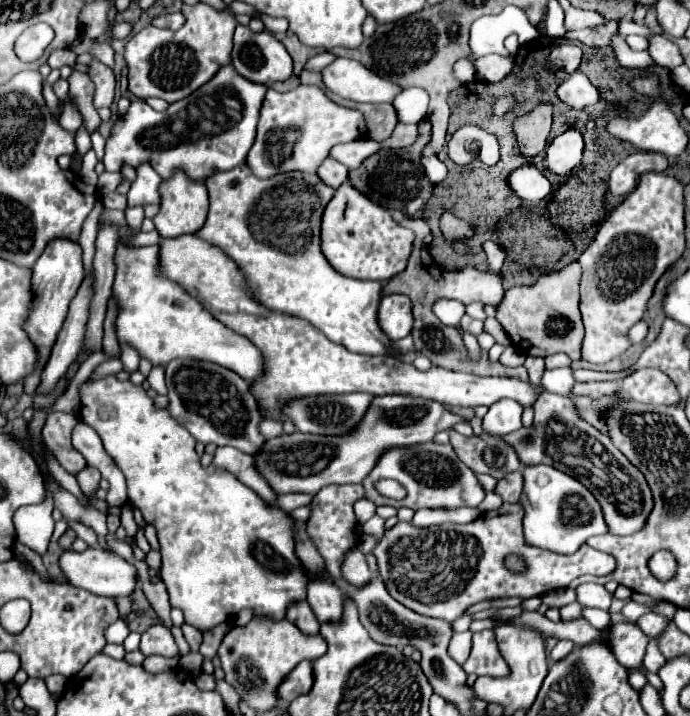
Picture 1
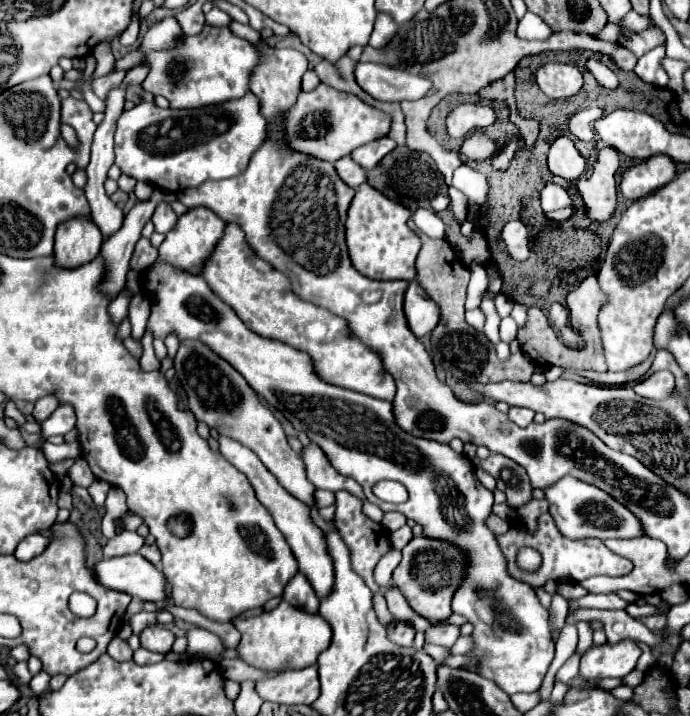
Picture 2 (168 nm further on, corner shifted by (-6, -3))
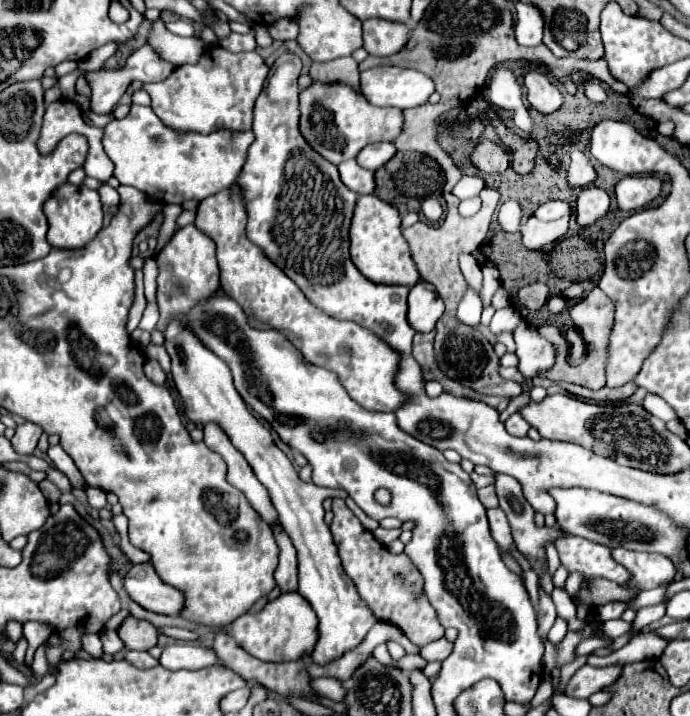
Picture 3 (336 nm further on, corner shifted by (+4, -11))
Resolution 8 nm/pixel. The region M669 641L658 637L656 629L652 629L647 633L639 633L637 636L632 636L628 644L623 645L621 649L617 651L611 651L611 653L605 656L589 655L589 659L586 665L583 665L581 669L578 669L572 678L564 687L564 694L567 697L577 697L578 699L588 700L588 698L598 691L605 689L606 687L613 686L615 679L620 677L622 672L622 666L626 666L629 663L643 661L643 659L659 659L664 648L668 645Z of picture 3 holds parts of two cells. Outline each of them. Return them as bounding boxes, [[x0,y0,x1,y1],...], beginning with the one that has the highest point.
[[587,629,669,667],[564,664,622,700]]

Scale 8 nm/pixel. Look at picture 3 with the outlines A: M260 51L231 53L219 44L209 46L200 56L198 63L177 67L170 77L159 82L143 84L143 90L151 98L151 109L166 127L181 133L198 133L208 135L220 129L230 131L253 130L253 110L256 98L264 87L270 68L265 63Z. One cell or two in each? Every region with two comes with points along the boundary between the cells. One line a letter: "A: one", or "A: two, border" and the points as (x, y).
A: one

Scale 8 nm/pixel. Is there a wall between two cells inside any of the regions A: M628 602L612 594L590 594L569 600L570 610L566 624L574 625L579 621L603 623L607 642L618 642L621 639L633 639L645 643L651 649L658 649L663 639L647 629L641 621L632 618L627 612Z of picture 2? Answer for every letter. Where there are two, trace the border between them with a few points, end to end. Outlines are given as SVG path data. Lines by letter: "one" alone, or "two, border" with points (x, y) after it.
A: two, border (570, 609), (582, 606), (624, 610)

